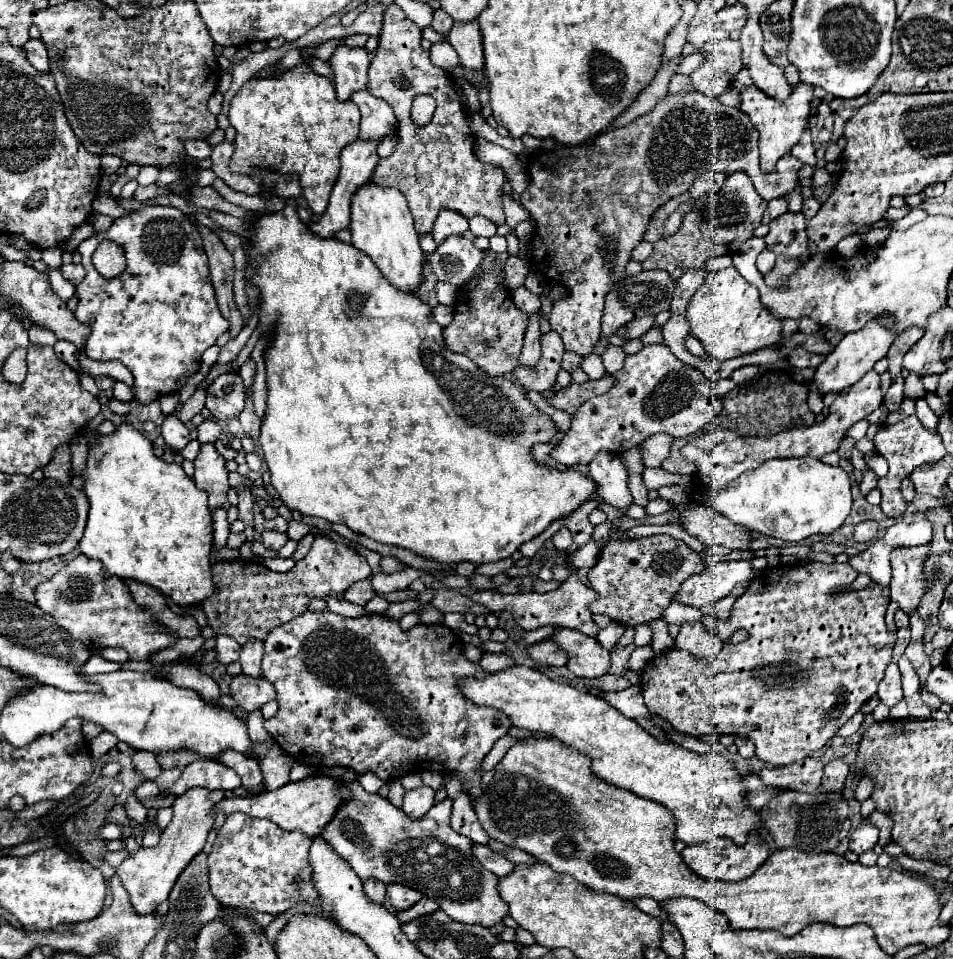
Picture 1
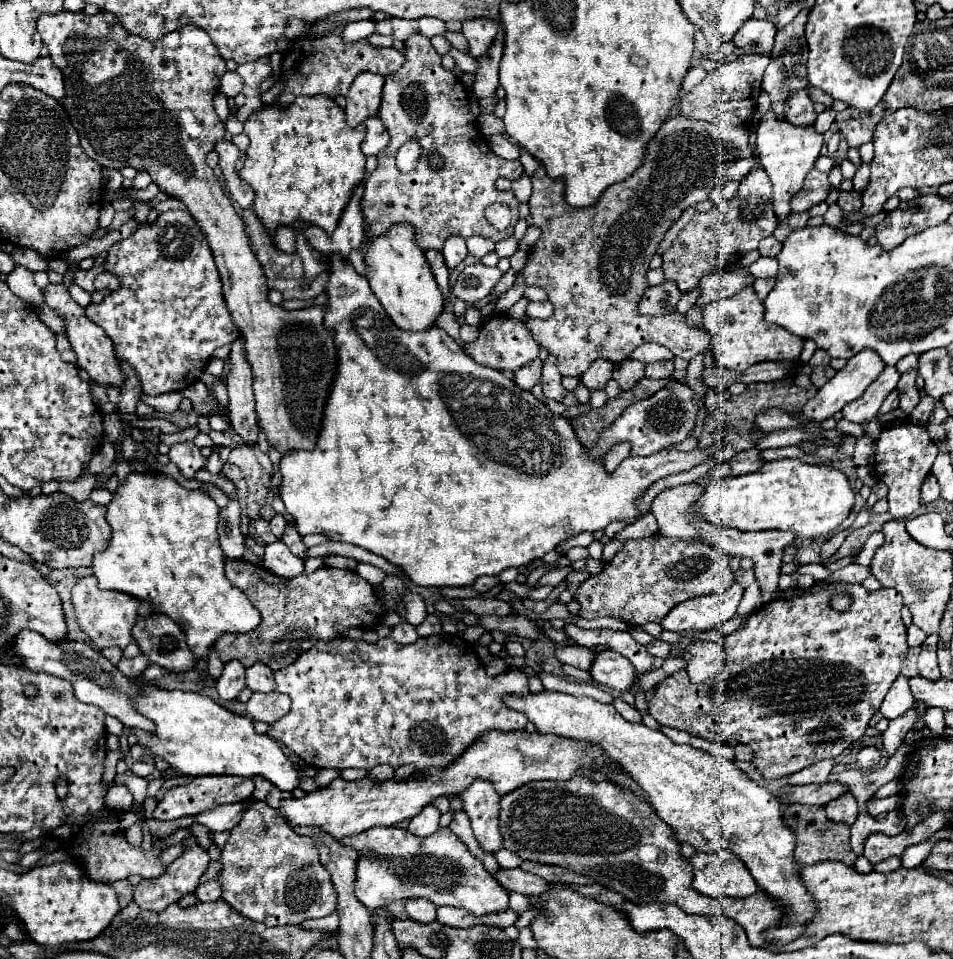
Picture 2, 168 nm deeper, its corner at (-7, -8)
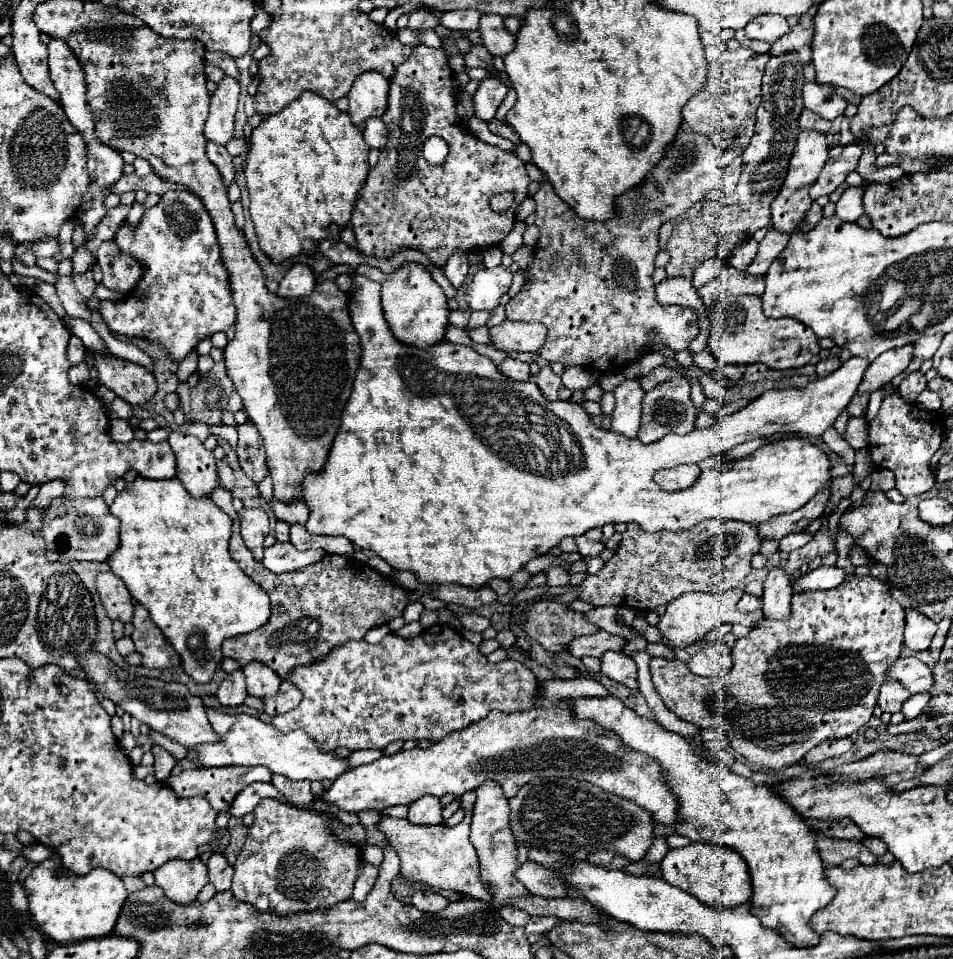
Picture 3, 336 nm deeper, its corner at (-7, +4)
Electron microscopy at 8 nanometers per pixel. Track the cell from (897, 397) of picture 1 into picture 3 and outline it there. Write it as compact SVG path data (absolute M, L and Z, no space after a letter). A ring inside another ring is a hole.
M913 372L913 374L909 374L901 384L899 384L899 394L901 394L901 398L905 400L905 402L915 402L917 400L917 396L923 392L927 388L927 380L925 380L925 376L921 374L921 372Z

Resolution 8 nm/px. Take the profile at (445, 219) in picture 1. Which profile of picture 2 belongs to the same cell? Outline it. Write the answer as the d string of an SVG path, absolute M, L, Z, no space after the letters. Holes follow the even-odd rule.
M451 234L451 236L445 240L443 256L445 256L445 264L447 264L449 268L455 268L457 264L461 264L463 258L467 256L465 240L463 240L459 234Z

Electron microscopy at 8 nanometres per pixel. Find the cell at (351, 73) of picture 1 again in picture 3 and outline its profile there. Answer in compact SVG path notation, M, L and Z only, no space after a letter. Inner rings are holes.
M361 74L347 94L349 116L355 126L363 126L369 118L381 118L387 112L389 82L381 74Z

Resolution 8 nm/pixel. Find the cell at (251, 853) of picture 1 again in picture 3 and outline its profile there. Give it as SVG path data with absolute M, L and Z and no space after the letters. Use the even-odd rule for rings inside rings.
M263 798L253 810L253 816L255 820L249 828L245 846L241 848L235 862L235 876L231 886L235 898L251 902L257 910L275 914L313 912L319 908L331 908L351 898L357 870L361 866L361 850L353 844L339 842L339 838L331 830L331 818L307 810L297 810L273 798Z

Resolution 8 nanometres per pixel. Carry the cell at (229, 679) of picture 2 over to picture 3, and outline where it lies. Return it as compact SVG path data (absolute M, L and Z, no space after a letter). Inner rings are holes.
M237 670L221 682L221 686L217 690L217 700L219 700L221 706L231 706L233 708L233 706L241 706L245 702L245 698L247 698L245 676L243 676L241 670Z

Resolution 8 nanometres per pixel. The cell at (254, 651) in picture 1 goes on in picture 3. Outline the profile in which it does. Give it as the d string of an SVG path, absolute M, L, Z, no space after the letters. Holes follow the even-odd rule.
M251 662L243 668L243 674L247 678L247 692L255 698L267 698L275 696L279 692L279 678L275 678L275 672L259 662Z

